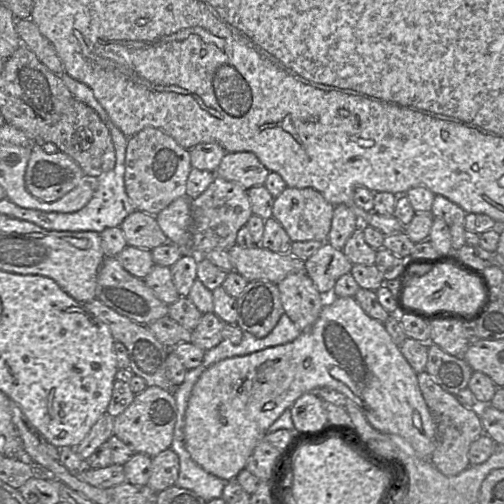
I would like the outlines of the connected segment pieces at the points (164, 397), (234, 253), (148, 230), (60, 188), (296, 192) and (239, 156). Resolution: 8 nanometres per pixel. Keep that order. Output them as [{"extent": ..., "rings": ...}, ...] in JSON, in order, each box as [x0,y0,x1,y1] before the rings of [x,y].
[{"extent":[113,386,176,458],"rings":[[[147,386],[135,394],[134,400],[124,412],[114,418],[113,433],[134,453],[142,453],[151,458],[170,448],[176,423],[176,400],[173,391],[158,386]]]},{"extent":[228,244,304,283],"rings":[[[237,244],[228,251],[233,271],[248,282],[263,280],[279,283],[288,275],[304,272],[304,262],[288,254],[279,254],[260,245],[243,248]]]},{"extent":[119,210,168,250],"rings":[[[135,210],[119,226],[128,246],[152,250],[168,243],[155,216]]]},{"extent":[25,143,85,202],"rings":[[[31,143],[31,156],[25,171],[25,186],[42,202],[54,202],[77,187],[85,174],[67,154],[46,153],[41,143]]]},{"extent":[272,188,334,242],"rings":[[[290,188],[274,199],[272,218],[284,228],[292,242],[327,242],[333,218],[334,205],[312,188]]]},{"extent":[215,152,270,190],"rings":[[[226,152],[215,174],[248,190],[264,185],[270,171],[252,152]]]}]

